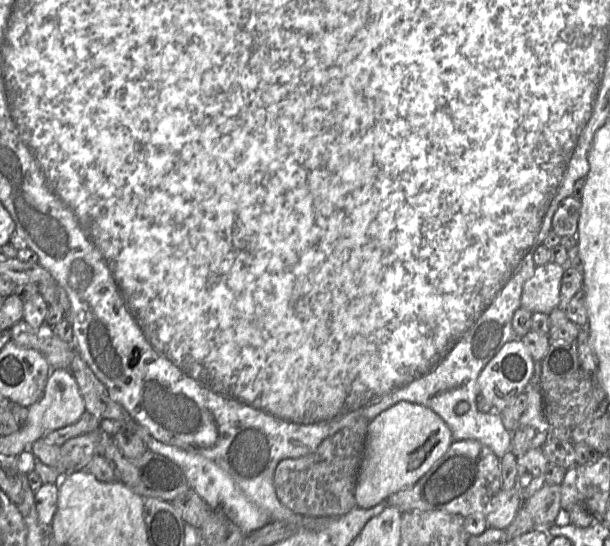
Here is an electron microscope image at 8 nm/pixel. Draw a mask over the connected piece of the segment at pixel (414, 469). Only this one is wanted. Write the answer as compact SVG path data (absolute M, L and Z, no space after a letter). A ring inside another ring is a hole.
M400 401L369 421L355 486L356 506L370 508L417 482L441 458L454 439L445 421L430 408Z

